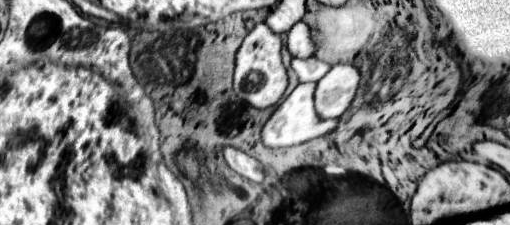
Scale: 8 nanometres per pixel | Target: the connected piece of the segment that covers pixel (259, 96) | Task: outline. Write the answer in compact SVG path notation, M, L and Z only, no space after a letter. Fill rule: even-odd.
M257 23L237 51L233 89L239 99L247 101L255 109L269 109L281 99L287 89L287 71L281 63L281 47L281 37L273 33L265 23Z

